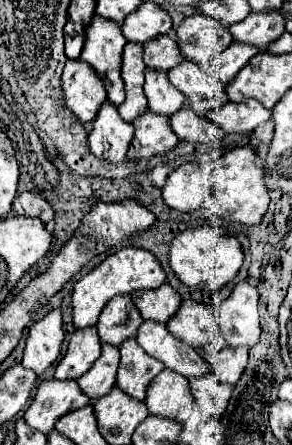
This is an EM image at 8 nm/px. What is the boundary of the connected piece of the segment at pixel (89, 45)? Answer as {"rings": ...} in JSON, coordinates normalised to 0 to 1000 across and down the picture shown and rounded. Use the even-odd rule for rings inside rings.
{"rings":[[[318,36],[298,63],[277,135],[312,144],[366,198],[366,225],[408,238],[428,225],[414,175],[414,126],[435,90],[421,85],[414,54],[366,49],[366,40]]]}

